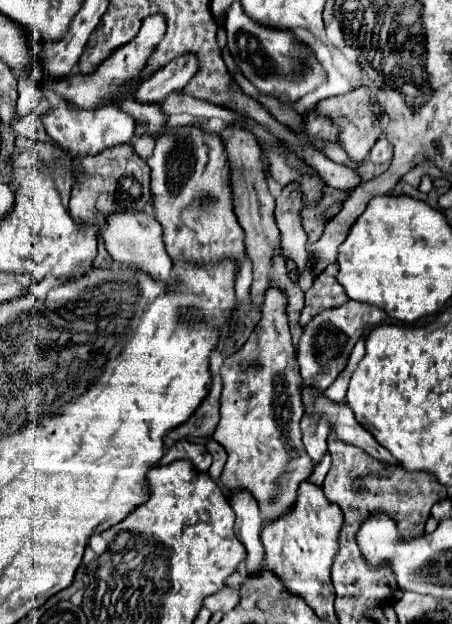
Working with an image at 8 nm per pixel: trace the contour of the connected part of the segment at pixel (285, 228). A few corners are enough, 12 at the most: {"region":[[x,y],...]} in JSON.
{"region":[[296,183],[276,197],[278,253],[300,277],[308,263]]}

